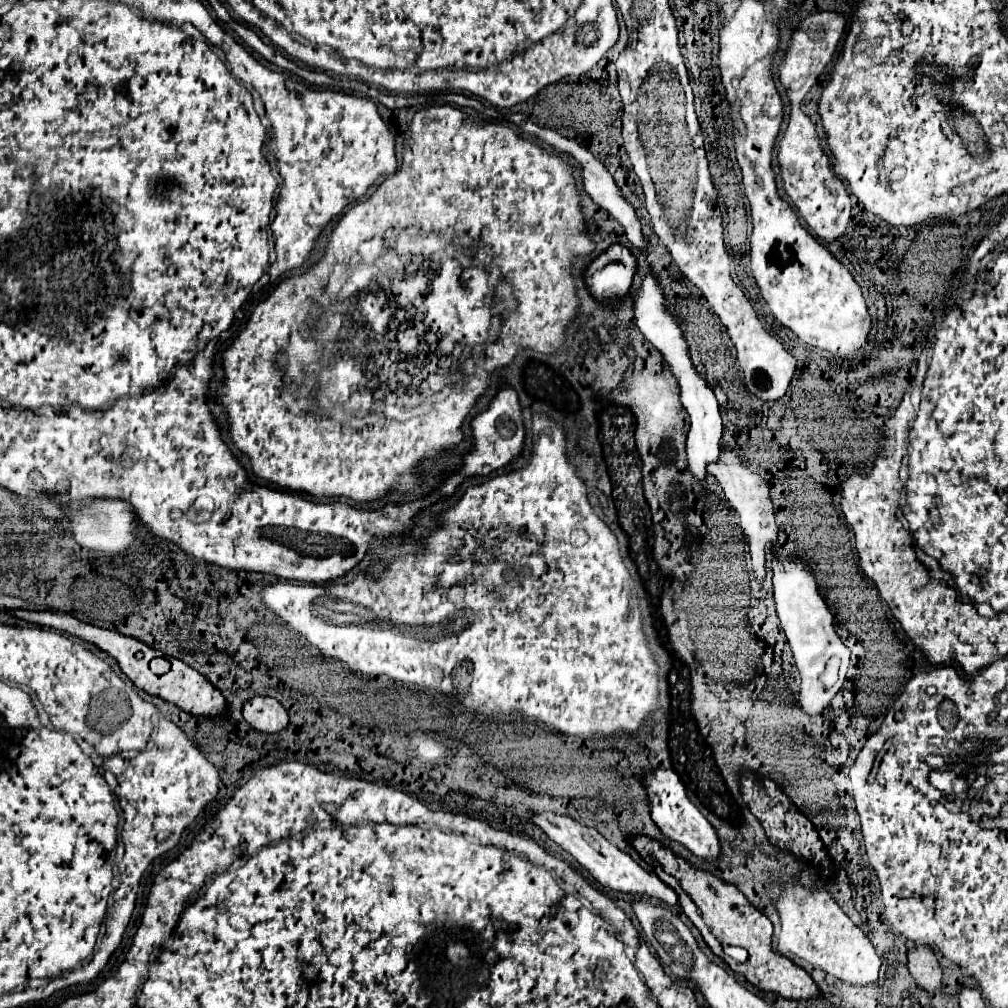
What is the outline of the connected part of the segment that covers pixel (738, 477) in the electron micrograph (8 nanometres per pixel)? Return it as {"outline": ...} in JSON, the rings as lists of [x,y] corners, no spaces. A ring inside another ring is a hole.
{"outline":[[[722,453],[720,461],[716,465],[708,465],[710,475],[714,475],[724,489],[726,501],[734,513],[738,513],[740,529],[744,531],[744,537],[748,539],[748,549],[752,557],[752,569],[758,583],[766,579],[766,553],[772,549],[778,537],[778,525],[774,519],[774,507],[770,501],[770,487],[764,483],[764,479],[758,473],[750,473],[748,467],[734,455],[734,453]]]}

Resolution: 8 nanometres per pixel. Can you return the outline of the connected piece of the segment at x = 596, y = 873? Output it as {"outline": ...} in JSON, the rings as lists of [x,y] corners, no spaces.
{"outline":[[[540,813],[534,815],[532,821],[554,841],[558,843],[564,851],[568,851],[580,865],[584,865],[592,877],[602,883],[604,887],[618,891],[618,893],[626,893],[632,897],[654,897],[670,907],[678,907],[678,895],[674,889],[670,889],[664,881],[658,879],[656,873],[646,871],[644,867],[640,867],[628,853],[620,851],[618,847],[614,847],[612,843],[608,843],[596,829],[588,829],[584,825],[580,825],[578,821],[566,817],[566,815],[556,815],[556,813]]]}

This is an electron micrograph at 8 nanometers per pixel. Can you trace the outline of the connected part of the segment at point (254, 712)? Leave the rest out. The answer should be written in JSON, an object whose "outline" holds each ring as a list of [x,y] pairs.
{"outline":[[[254,697],[246,701],[242,715],[256,731],[262,733],[278,733],[290,723],[286,709],[272,697]]]}

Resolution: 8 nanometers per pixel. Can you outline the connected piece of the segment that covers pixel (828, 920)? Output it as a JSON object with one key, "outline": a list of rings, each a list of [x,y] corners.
{"outline":[[[774,885],[768,889],[768,893],[772,899],[778,899],[776,909],[782,921],[780,951],[798,955],[800,959],[820,967],[844,983],[872,985],[878,981],[880,957],[876,955],[870,939],[860,931],[860,927],[850,921],[850,917],[838,907],[828,891],[808,891],[802,887],[780,889]]]}

